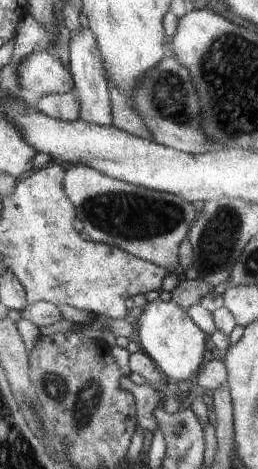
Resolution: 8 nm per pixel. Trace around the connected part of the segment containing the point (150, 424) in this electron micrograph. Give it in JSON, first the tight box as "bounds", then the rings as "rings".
{"bounds":[122,377,165,433],"rings":[[[129,377],[122,380],[123,387],[126,387],[135,396],[135,403],[138,403],[138,420],[139,427],[143,431],[147,430],[154,433],[159,427],[155,417],[155,409],[163,407],[165,401],[164,393],[157,393],[153,386],[137,385]]]}

